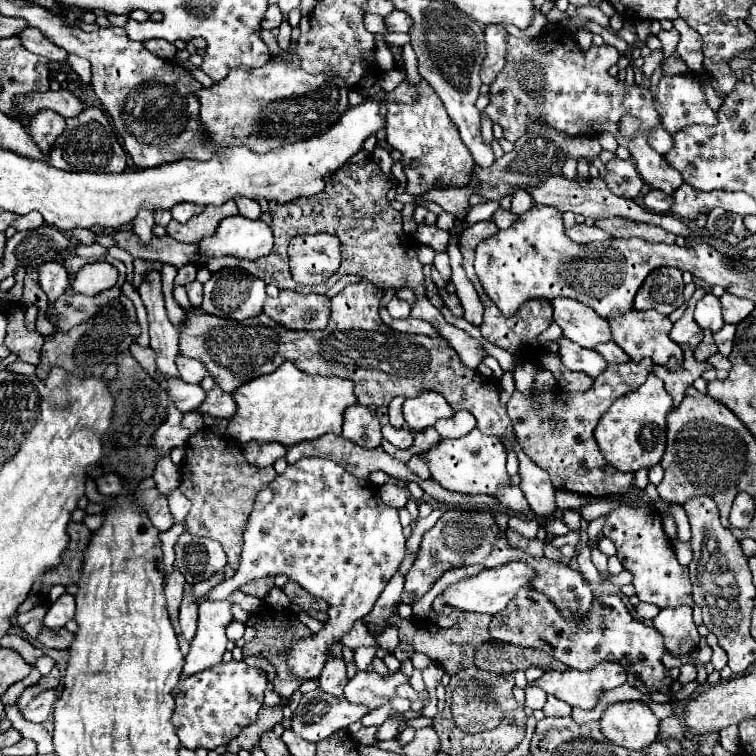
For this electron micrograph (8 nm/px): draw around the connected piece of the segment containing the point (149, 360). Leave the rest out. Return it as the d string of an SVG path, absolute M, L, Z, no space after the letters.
M131 345L131 353L133 353L133 357L137 359L137 363L139 363L147 373L153 375L153 373L157 371L157 367L155 367L155 353L153 353L151 347L143 349L143 347L139 347L139 345Z

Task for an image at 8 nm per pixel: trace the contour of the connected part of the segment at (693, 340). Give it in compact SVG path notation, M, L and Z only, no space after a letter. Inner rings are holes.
M697 289L693 295L691 295L691 299L687 301L687 309L685 309L685 313L673 323L673 329L669 331L669 335L671 335L671 339L675 341L675 343L679 343L679 345L689 345L689 347L697 347L699 343L701 343L701 339L703 339L703 329L695 323L695 319L693 319L693 309L695 309L695 303L705 295L707 291L705 289Z

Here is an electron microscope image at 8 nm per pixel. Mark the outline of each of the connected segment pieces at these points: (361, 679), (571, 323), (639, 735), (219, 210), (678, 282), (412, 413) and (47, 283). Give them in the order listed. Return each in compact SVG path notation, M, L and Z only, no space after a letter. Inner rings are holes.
M359 671L353 679L349 679L343 697L351 703L363 703L371 711L385 705L393 695L397 685L407 683L409 679L403 673L395 673L391 677L381 677L377 673Z
M553 299L553 321L573 343L593 349L597 343L611 341L611 329L593 309L574 299Z
M645 701L611 703L601 719L601 733L625 749L643 749L651 745L659 731L659 719Z
M227 201L221 207L209 205L209 207L205 207L205 211L201 215L195 215L187 223L171 221L167 225L167 235L171 235L173 239L181 239L183 243L197 243L199 239L213 235L217 225L229 215L239 215L237 205L233 201ZM175 235L201 235L201 237L175 237Z
M659 267L647 275L641 289L635 295L635 307L639 311L655 309L663 315L671 315L679 309L683 299L683 273L675 267Z
M423 391L419 397L405 401L403 415L405 415L409 429L423 431L423 429L435 425L439 419L453 417L455 411L439 393Z
M45 263L39 267L39 285L47 293L47 297L53 301L69 287L69 275L63 265Z

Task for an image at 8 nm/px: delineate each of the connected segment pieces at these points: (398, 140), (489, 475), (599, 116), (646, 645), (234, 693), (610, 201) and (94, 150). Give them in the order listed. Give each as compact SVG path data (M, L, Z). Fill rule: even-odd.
M403 81L395 91L387 93L387 101L387 143L403 155L401 165L407 175L405 191L421 195L437 187L465 187L475 167L473 157L429 83L421 81L419 87L413 87Z
M473 429L459 439L441 439L429 451L421 453L429 465L431 479L447 491L457 491L463 495L493 495L497 493L497 485L509 485L505 455L505 447L499 443L499 439L483 435L479 429Z
M559 23L553 25L553 31L547 29L543 35L545 37L537 39L517 39L509 35L507 39L509 53L505 55L505 67L491 83L489 105L485 107L485 113L503 127L503 137L515 143L527 131L529 121L543 121L573 137L595 137L603 131L609 131L615 135L619 145L625 145L631 151L637 171L649 187L663 189L665 193L679 189L683 185L681 175L669 167L669 163L665 163L663 155L647 145L647 133L659 123L659 113L649 89L633 85L629 93L623 93L623 83L617 83L617 79L609 75L611 63L619 61L621 53L611 45L581 49L577 41L573 41L571 33ZM623 115L633 115L639 119L641 131L637 137L625 139L621 135L619 121Z
M521 587L521 591L513 597L513 603L507 603L505 611L491 617L489 635L499 643L543 649L567 667L579 671L595 667L601 659L617 661L625 667L627 681L641 693L663 691L667 685L667 669L661 663L667 649L661 633L643 621L635 621L623 599L617 595L597 595L593 599L593 615L589 615L589 619L565 619L561 611L545 599L545 595L533 587Z
M245 661L219 663L177 683L171 695L175 699L173 725L181 745L189 749L215 749L217 745L227 745L243 727L257 719L265 685L265 673L257 667L249 667Z
M553 175L549 179L545 179L545 183L541 183L541 187L533 187L533 191L527 191L535 203L541 203L541 205L551 205L555 209L559 209L561 213L565 211L573 211L573 213L579 213L583 217L589 217L589 219L597 219L597 217L615 217L615 215L621 215L621 217L627 217L631 221L639 221L639 223L653 223L653 225L659 225L663 227L665 231L673 233L673 235L683 235L683 237L691 237L693 233L689 231L689 227L675 215L667 215L667 213L653 213L653 211L647 211L643 207L639 207L635 201L631 199L621 199L617 195L613 195L605 183L601 179L589 179L587 183L579 183L579 181L569 181L561 175Z
M87 107L81 115L67 119L67 129L55 141L53 167L63 171L91 171L91 173L123 173L127 165L127 153L123 151L107 115L97 107Z

